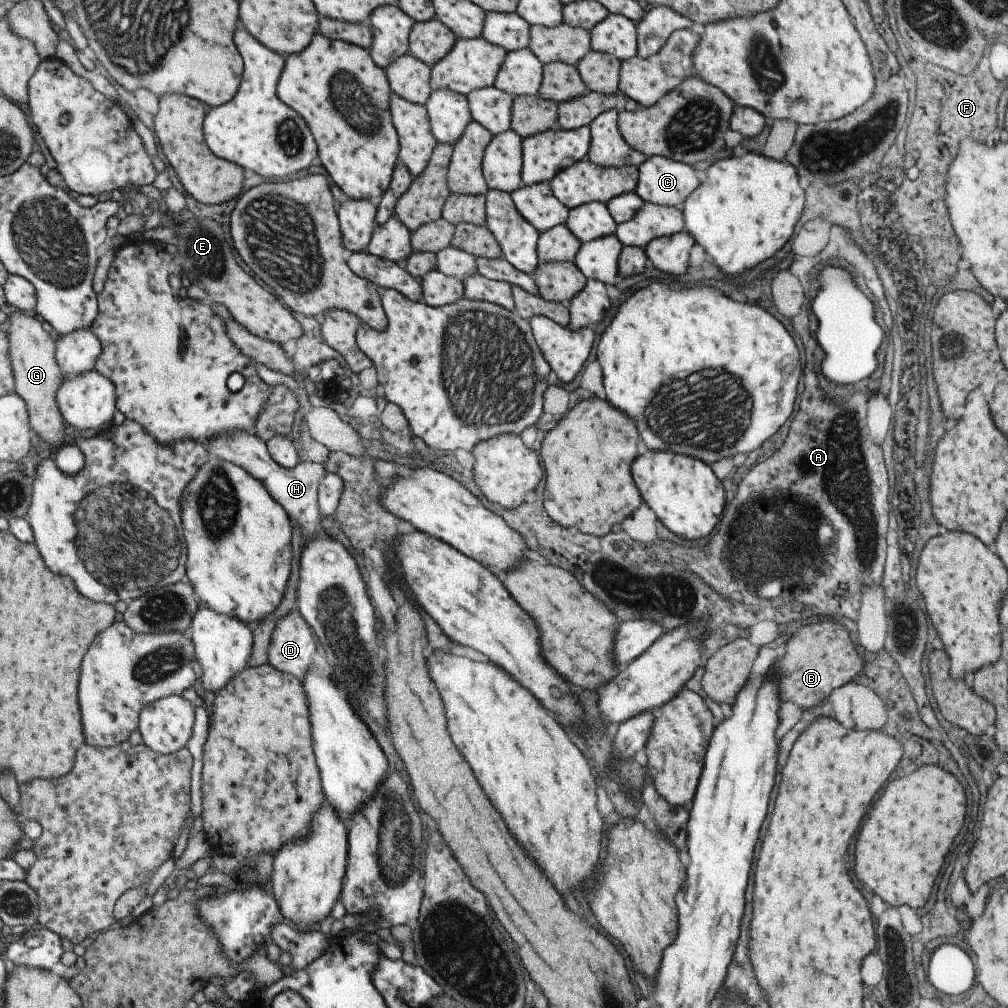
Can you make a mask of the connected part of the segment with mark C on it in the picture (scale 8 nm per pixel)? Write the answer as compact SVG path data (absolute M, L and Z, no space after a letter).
M652 155L637 167L639 181L634 192L643 200L675 207L698 188L692 165L662 155Z

